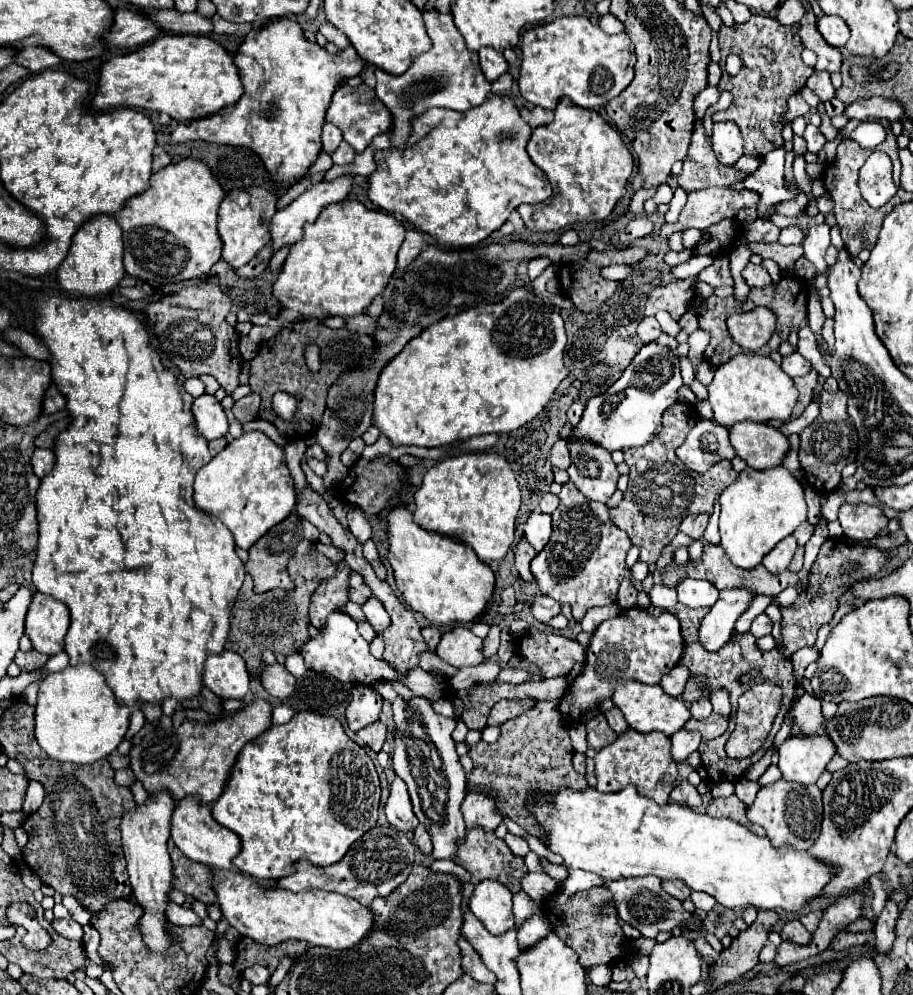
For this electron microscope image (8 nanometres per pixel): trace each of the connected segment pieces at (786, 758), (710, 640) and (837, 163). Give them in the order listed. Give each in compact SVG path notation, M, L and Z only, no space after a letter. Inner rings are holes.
M788 736L778 752L778 768L786 780L816 784L818 776L832 760L836 746L828 736Z
M744 588L734 590L722 590L716 604L710 608L710 612L704 616L700 626L700 644L708 652L720 650L734 630L736 620L742 612L748 610L752 604L754 592L746 592Z
M846 138L846 140L842 140L838 144L834 160L830 164L826 164L826 168L822 172L824 186L826 186L828 194L830 194L830 198L834 200L834 216L836 216L836 222L840 226L842 240L844 240L844 244L846 244L846 248L848 248L848 252L852 256L858 256L864 248L870 250L876 244L878 232L881 230L882 220L884 220L884 216L893 208L893 206L882 206L874 210L872 206L868 206L868 202L860 194L860 188L858 188L858 170L868 160L870 154L872 154L872 150L860 148L856 140ZM860 228L866 228L866 240L862 240Z

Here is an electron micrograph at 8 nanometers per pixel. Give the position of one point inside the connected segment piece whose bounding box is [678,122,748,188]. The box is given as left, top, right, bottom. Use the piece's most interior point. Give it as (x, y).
(700, 169)

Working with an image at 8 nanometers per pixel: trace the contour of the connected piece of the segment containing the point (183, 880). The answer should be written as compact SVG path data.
M168 842L168 852L174 868L174 888L184 892L186 896L192 896L194 900L200 900L208 906L216 904L214 890L210 888L210 870L208 866L202 866L198 862L192 862L188 856L184 856L176 844Z

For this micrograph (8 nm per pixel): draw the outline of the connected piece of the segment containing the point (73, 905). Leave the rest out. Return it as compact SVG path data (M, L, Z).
M64 896L62 898L62 904L68 909L72 919L81 926L90 923L92 917L91 914L78 902L78 900L76 900L76 898L73 896Z

